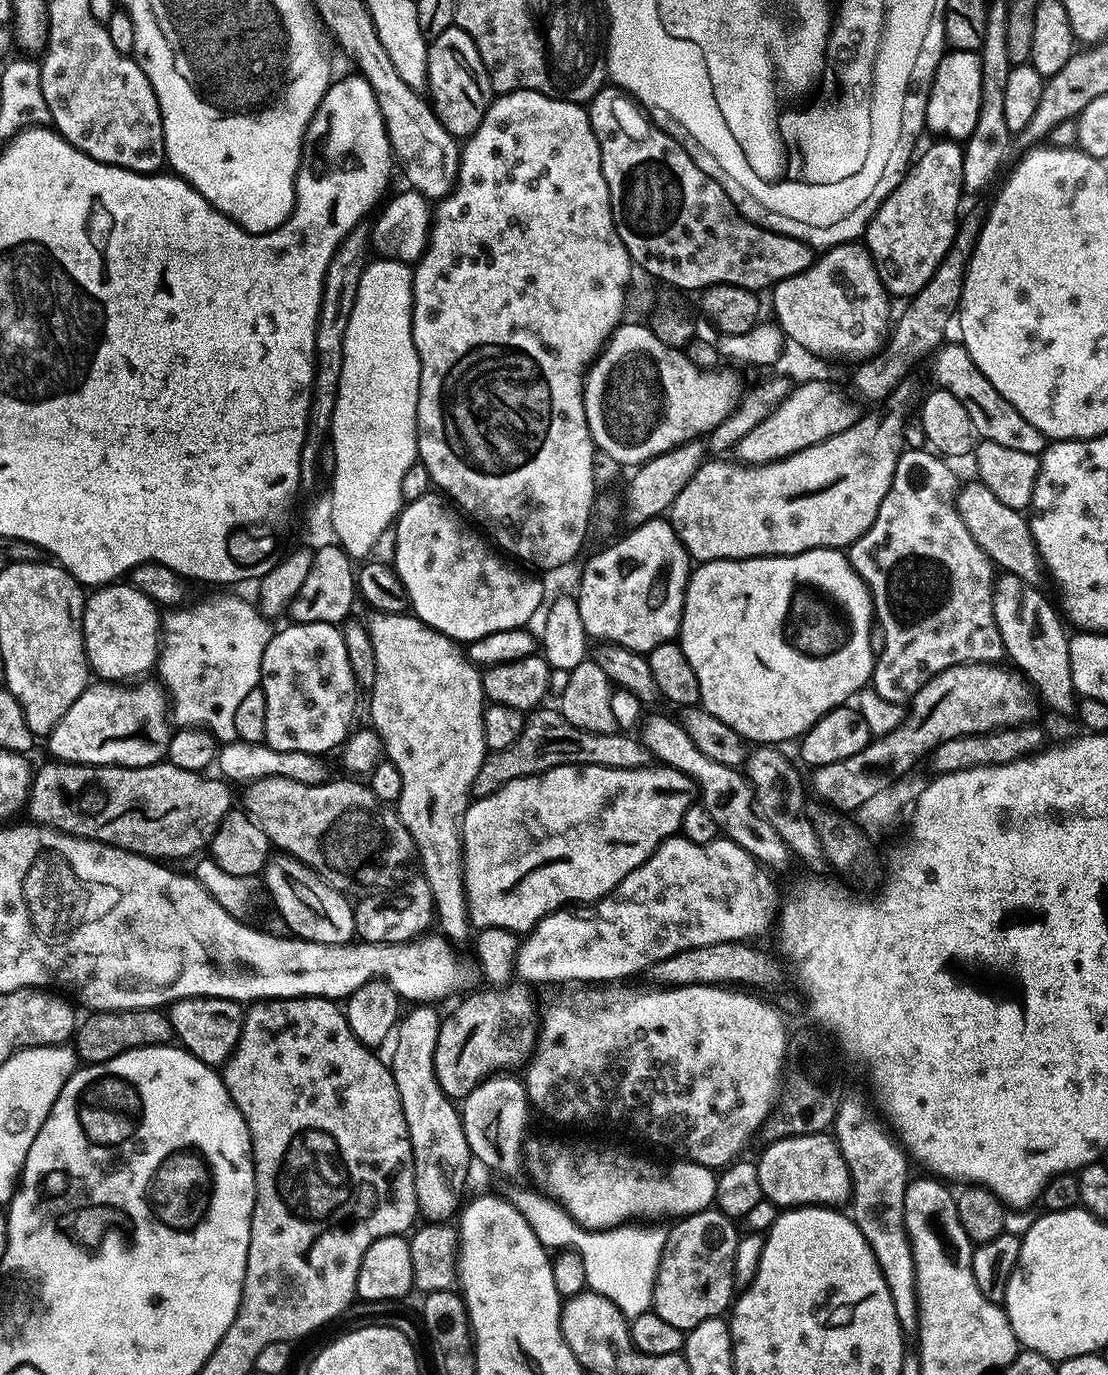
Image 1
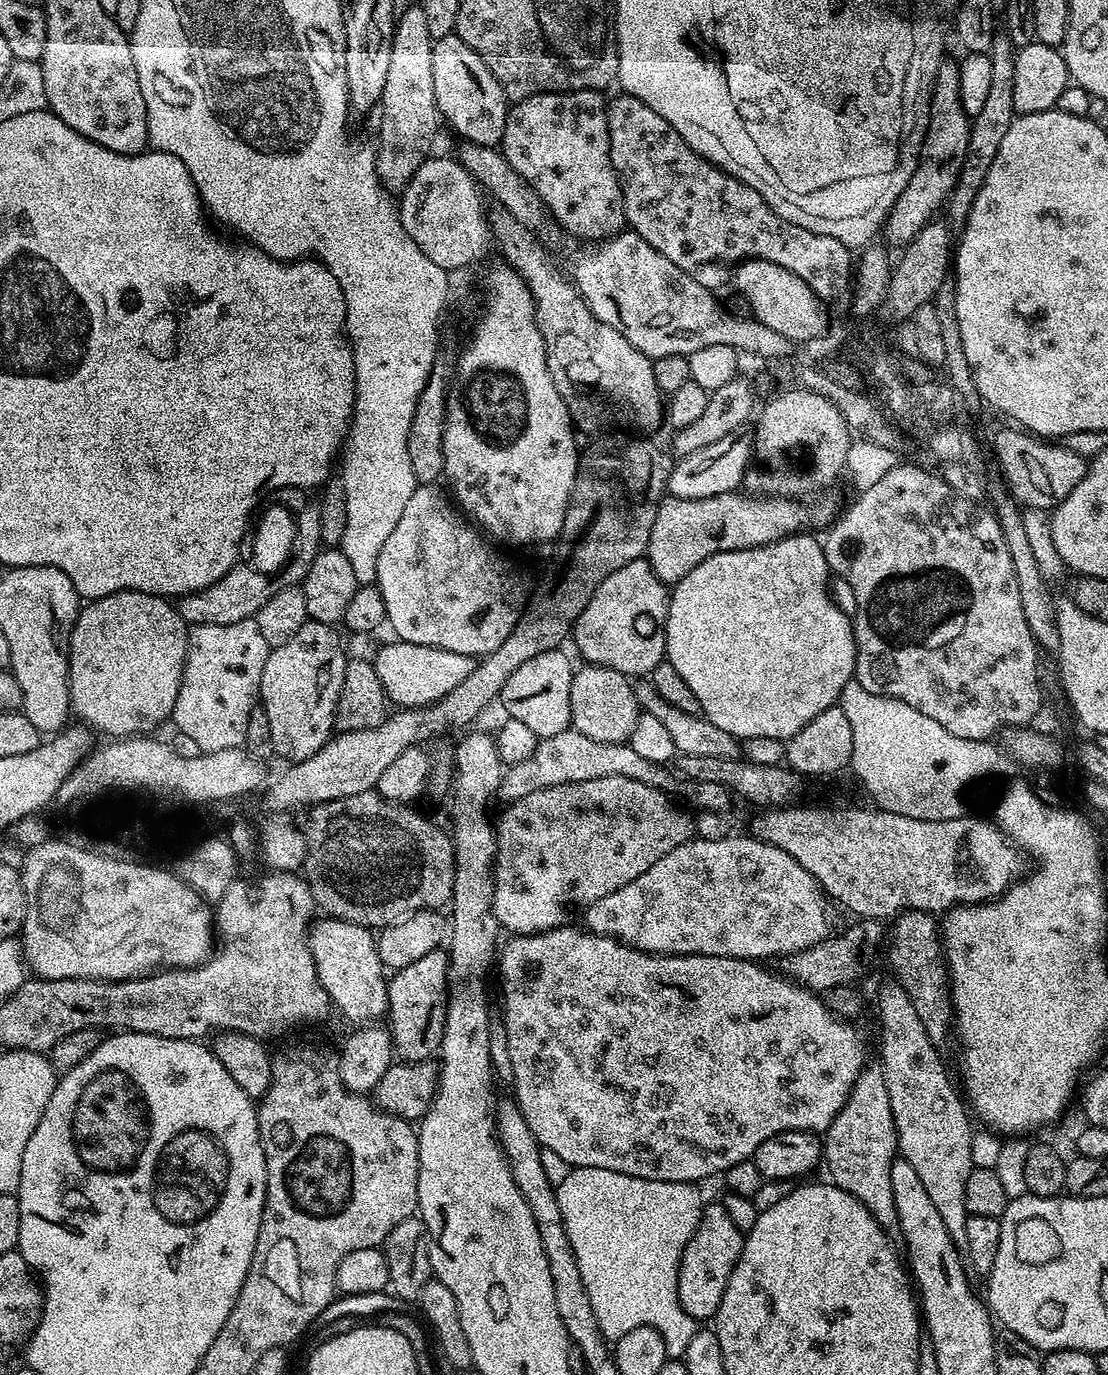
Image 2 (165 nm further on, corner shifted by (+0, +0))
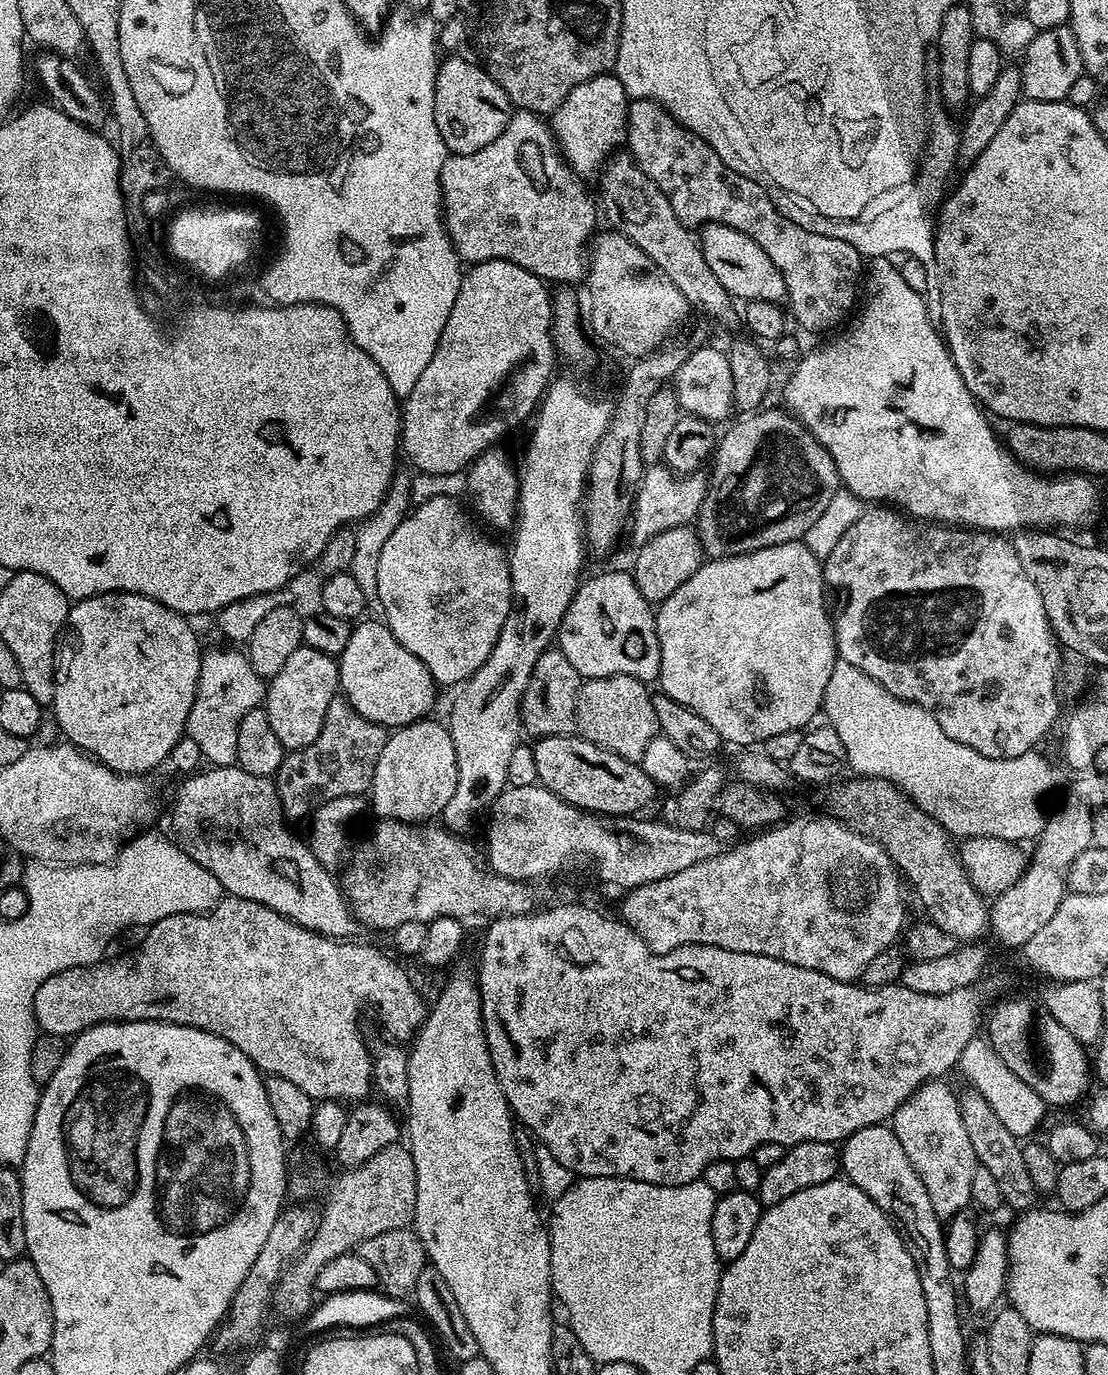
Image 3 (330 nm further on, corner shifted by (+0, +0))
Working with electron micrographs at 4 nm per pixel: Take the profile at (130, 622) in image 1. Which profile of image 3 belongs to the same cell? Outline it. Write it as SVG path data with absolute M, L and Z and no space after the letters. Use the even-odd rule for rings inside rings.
M103 592L100 596L91 596L85 600L77 600L68 609L68 623L58 641L58 655L56 657L56 681L54 682L54 698L50 705L50 712L56 715L56 724L65 741L73 744L81 752L97 759L108 767L111 772L123 772L126 776L140 776L148 774L151 768L168 760L170 750L174 750L180 737L185 735L190 718L190 710L194 706L194 698L198 690L198 674L200 673L200 657L202 647L196 632L191 628L189 617L180 612L162 606L154 598L146 598L142 594L133 592Z

